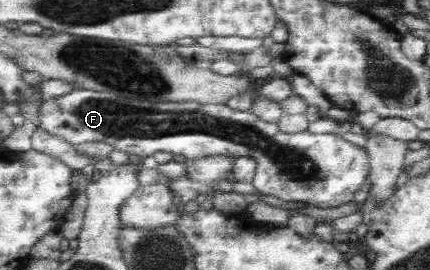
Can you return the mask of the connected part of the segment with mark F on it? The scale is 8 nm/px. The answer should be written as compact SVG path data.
M72 89L59 98L42 100L37 108L35 129L45 130L60 136L73 145L104 142L115 150L127 152L133 159L143 160L153 152L169 152L177 159L199 158L199 156L253 157L256 171L252 185L263 196L273 196L281 202L299 202L307 207L337 208L353 203L355 194L367 185L370 175L370 158L367 149L343 139L333 133L313 134L308 131L285 134L250 112L236 111L226 104L157 103L128 99L112 91L95 92L87 89Z

